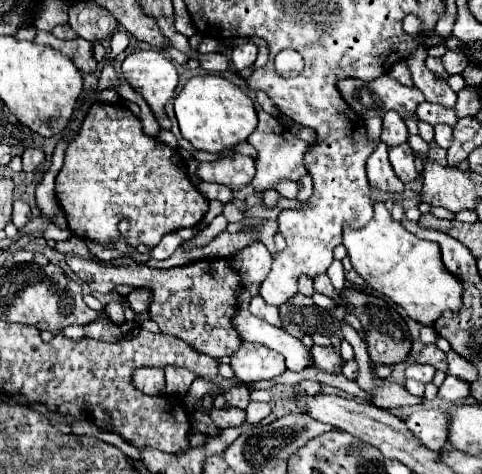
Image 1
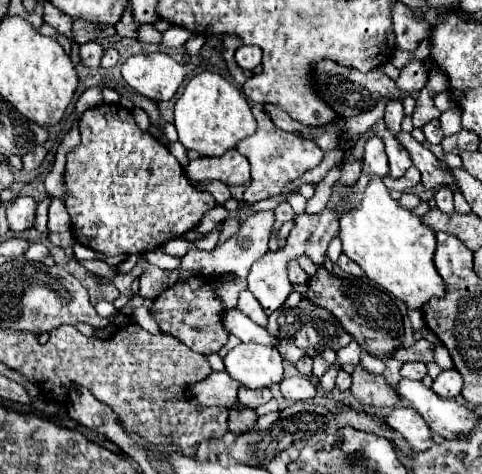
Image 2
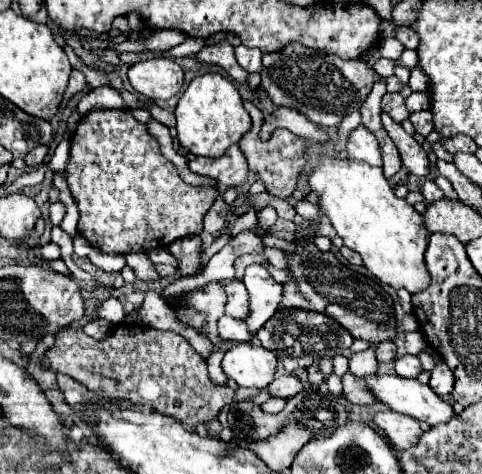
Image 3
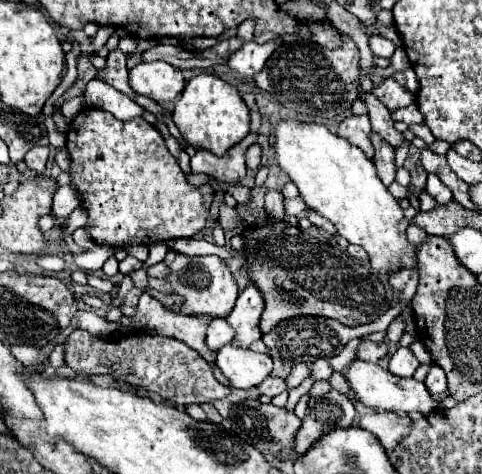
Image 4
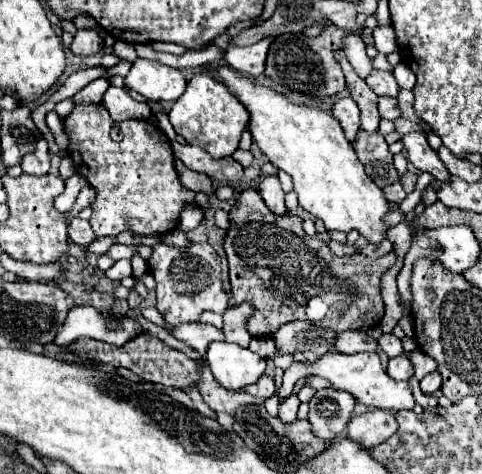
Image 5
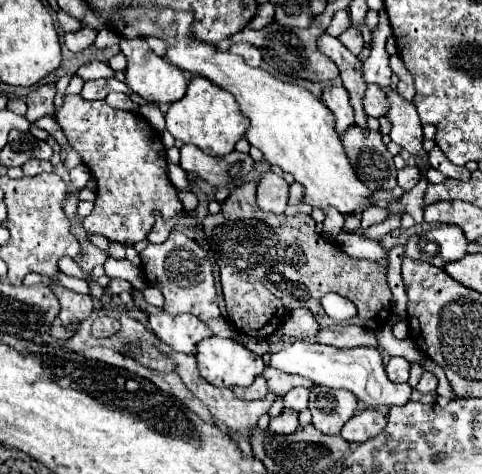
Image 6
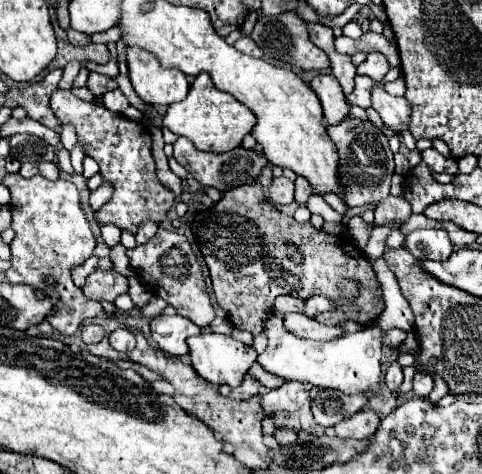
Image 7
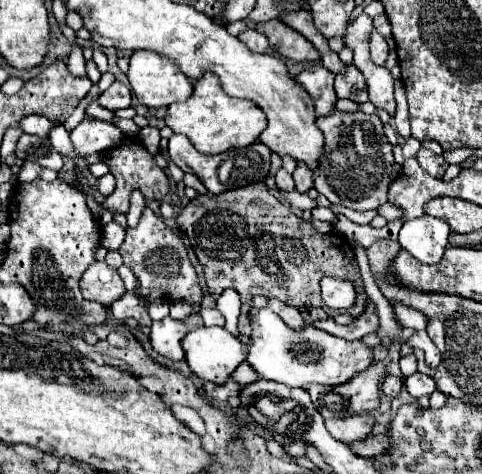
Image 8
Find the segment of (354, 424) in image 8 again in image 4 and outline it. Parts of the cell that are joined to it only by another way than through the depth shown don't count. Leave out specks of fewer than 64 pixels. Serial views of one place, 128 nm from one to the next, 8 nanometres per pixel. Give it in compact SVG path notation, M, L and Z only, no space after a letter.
M370 412L366 416L362 416L356 426L376 434L376 438L382 442L382 446L386 448L386 452L392 452L398 442L408 436L412 420L408 416L398 416L394 412Z

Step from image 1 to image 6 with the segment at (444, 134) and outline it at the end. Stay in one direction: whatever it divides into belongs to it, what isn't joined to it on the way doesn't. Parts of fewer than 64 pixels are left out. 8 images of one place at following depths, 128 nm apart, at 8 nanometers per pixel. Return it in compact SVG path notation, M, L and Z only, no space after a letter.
M374 84L368 86L366 96L364 96L364 110L366 110L368 116L374 116L374 118L380 118L380 116L386 114L388 96L380 86L374 86Z

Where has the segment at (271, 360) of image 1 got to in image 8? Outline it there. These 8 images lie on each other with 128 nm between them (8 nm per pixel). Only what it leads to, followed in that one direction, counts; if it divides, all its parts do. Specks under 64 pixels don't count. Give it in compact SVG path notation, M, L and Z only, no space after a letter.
M198 326L198 328L190 330L182 340L182 348L186 352L186 360L192 368L192 372L198 378L210 380L214 384L224 384L232 376L232 372L246 360L246 354L248 354L246 344L242 344L226 328L218 328L218 326L212 326L212 328Z

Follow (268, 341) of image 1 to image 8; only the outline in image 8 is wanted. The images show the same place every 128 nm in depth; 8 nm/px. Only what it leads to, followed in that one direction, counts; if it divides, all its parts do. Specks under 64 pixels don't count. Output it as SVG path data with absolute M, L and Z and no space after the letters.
M166 316L164 320L158 320L158 322L152 322L152 328L150 328L150 342L152 342L152 348L170 358L170 360L182 360L184 358L184 350L180 346L180 340L184 338L184 334L188 334L190 330L186 328L186 324L182 320L174 320L170 316Z

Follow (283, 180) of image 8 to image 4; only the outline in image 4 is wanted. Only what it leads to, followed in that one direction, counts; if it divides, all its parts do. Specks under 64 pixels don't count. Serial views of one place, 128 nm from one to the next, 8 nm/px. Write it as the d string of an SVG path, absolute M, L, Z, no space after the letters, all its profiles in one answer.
M270 190L266 194L266 214L274 220L282 220L284 218L284 204L282 204L282 194L278 190Z

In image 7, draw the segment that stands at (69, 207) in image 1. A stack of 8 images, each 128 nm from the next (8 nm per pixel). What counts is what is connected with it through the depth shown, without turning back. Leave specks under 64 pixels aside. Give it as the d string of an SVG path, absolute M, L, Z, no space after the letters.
M56 90L52 94L50 108L52 112L56 112L60 124L74 126L84 152L98 162L102 180L114 186L110 200L94 214L100 226L114 224L120 230L136 234L142 222L150 220L154 224L162 224L168 218L176 196L168 188L164 188L156 178L156 166L152 158L152 136L148 126L144 126L142 122L128 120L124 118L124 114L100 106L98 100L84 102L76 98L70 90Z

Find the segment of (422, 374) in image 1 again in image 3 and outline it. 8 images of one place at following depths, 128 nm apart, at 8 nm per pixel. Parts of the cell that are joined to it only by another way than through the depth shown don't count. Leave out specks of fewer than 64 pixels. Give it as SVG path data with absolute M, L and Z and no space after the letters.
M410 354L398 358L394 366L396 366L396 374L402 378L416 378L422 372L422 364L418 356L410 356Z

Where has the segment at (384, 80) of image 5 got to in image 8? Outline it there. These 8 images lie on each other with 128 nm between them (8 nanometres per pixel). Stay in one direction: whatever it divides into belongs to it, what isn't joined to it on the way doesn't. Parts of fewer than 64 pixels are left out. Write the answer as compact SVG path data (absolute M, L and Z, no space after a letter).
M376 30L372 32L372 38L370 38L370 56L372 56L372 62L376 66L384 66L386 64L386 58L388 58L386 40Z

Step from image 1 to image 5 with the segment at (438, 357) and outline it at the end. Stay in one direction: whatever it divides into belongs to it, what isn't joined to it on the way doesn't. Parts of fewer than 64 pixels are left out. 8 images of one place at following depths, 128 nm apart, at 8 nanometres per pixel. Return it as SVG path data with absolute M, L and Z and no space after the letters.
M348 330L338 334L336 338L336 350L342 354L358 354L358 352L376 352L378 350L378 342L368 338L366 332L360 330Z

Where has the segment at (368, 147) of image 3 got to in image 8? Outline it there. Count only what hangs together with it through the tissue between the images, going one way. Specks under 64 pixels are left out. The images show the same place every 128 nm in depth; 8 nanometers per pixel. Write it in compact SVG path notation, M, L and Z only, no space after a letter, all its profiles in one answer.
M316 64L316 66L310 66L308 70L304 70L302 74L298 74L296 82L300 82L306 88L306 92L310 92L310 96L314 98L318 116L330 116L334 112L338 96L334 92L334 74L332 72L328 72L324 66Z

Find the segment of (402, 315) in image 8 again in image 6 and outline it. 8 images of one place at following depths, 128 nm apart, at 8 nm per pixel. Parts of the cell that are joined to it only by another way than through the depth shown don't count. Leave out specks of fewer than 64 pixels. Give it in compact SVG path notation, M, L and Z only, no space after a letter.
M340 232L336 242L352 258L368 258L368 260L384 260L386 258L386 250L382 250L382 246L378 242L362 238L358 234Z

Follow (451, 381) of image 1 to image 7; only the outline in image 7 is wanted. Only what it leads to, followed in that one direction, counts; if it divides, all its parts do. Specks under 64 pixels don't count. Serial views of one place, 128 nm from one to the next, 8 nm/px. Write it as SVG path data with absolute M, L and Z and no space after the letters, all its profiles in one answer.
M416 372L414 376L414 392L420 396L420 398L426 398L434 388L434 380L430 374L424 374L424 372Z

